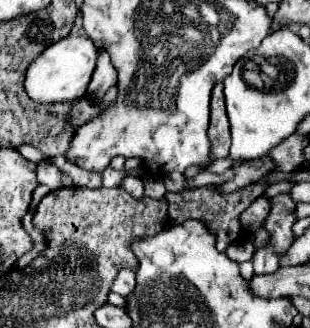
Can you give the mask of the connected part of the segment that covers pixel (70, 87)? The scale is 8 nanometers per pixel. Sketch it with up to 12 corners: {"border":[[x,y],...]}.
{"border":[[67,35],[25,71],[41,103],[85,97],[97,61],[87,37]]}

